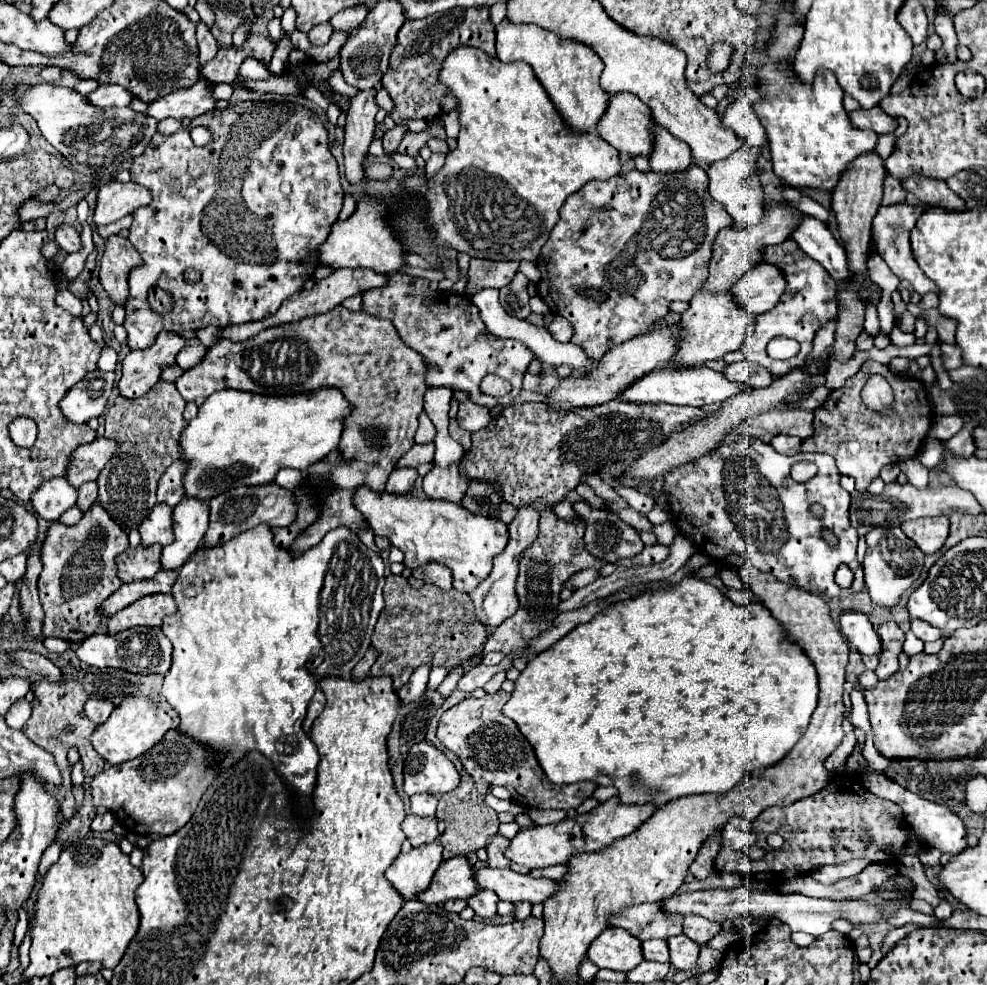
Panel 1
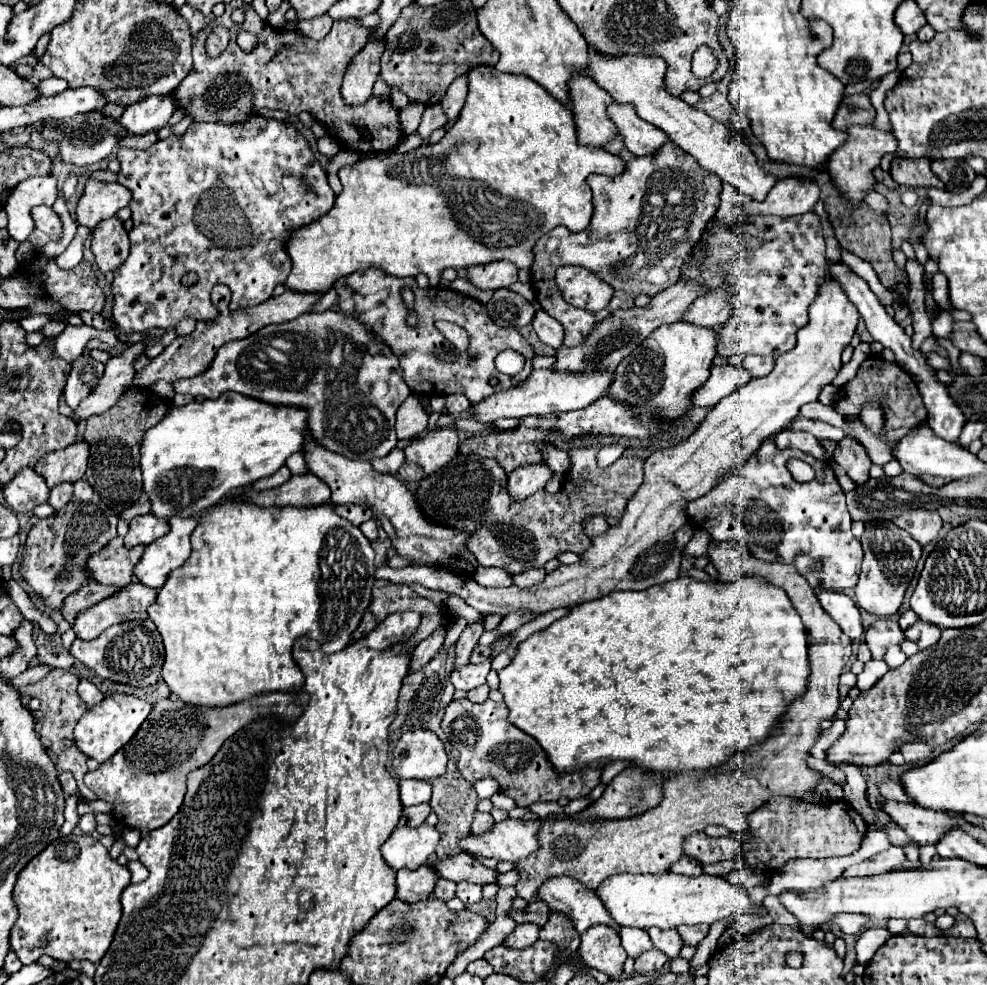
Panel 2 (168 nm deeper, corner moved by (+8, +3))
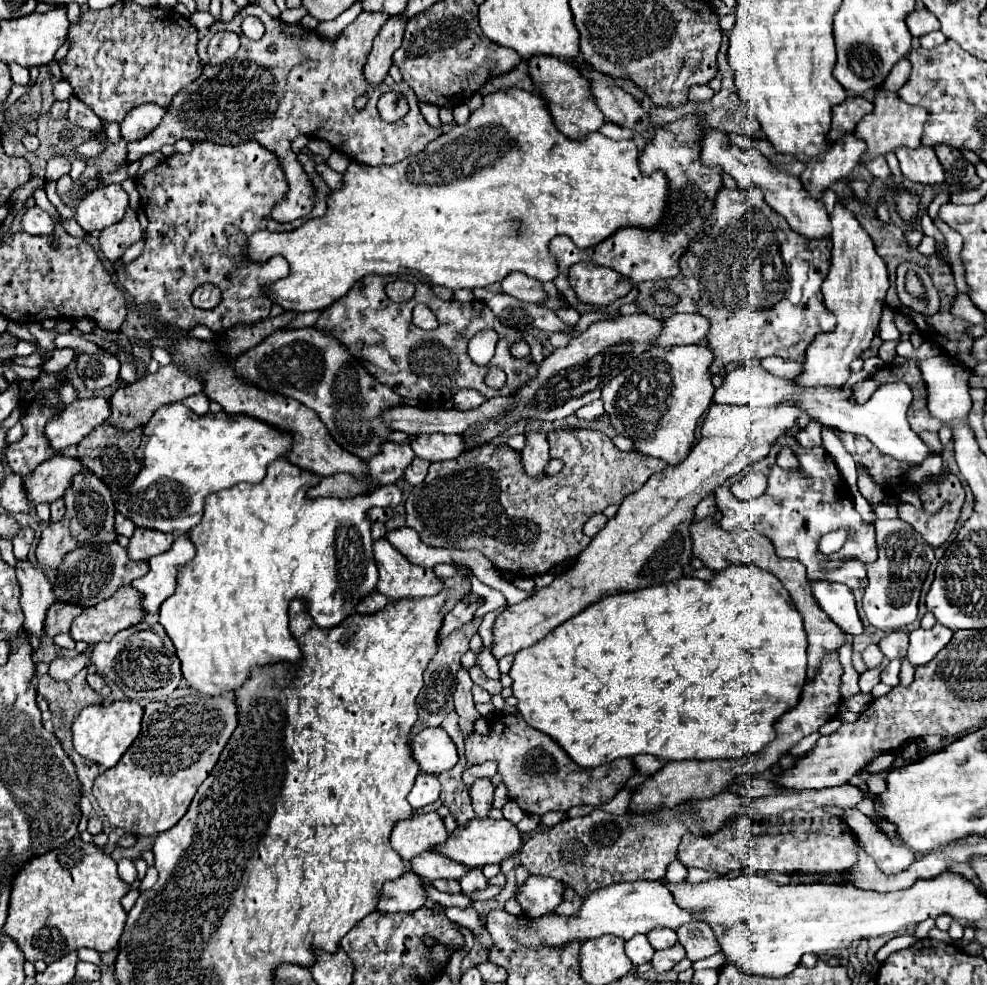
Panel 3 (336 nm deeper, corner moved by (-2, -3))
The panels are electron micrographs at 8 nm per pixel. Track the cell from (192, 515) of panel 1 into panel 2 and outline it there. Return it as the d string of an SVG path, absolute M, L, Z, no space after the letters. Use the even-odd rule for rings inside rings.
M172 516L168 524L170 524L170 532L146 546L146 552L134 570L138 582L150 588L160 588L166 582L168 574L188 560L190 534L194 532L198 522L194 518Z

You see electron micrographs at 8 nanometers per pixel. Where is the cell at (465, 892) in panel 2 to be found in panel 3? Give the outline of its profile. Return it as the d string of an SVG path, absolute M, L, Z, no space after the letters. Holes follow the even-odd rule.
M470 868L458 882L460 882L460 886L462 886L464 892L488 888L488 886L486 886L486 876L482 874L482 868Z

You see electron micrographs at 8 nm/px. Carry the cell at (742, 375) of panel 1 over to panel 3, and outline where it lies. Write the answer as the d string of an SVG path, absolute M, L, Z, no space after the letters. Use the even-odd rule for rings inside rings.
M764 358L762 360L762 368L768 370L774 376L780 378L798 378L798 374L802 374L802 364L800 362L792 362L792 360L782 360L782 358Z

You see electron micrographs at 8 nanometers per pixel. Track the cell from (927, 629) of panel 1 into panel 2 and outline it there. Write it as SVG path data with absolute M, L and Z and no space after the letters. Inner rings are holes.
M918 620L916 624L912 624L912 626L908 626L908 628L904 630L904 636L906 636L908 640L916 642L916 644L920 646L920 650L924 650L924 648L928 648L928 646L932 646L932 644L938 642L938 638L940 638L940 628L934 626L934 624L930 624L930 622Z

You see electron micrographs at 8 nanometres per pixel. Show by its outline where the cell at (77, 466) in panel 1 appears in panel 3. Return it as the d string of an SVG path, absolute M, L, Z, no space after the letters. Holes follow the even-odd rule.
M54 456L46 462L42 462L32 474L24 476L26 496L30 498L32 506L38 506L42 502L54 502L62 498L62 494L70 488L72 476L82 470L80 460L68 458L68 456Z

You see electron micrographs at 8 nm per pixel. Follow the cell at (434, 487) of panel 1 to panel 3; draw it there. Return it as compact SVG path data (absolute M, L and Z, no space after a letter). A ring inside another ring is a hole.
M422 434L412 442L416 456L428 462L442 462L458 458L464 450L458 434Z

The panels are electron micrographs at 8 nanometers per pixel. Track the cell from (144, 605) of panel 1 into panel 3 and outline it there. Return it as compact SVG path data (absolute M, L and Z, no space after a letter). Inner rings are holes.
M122 586L118 594L84 610L70 626L70 636L86 644L110 640L116 632L134 626L144 618L140 608L140 594L132 586Z

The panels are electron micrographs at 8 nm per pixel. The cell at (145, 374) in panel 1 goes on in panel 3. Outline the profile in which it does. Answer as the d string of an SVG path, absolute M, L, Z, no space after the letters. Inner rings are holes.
M88 398L74 400L64 406L58 418L46 424L46 438L50 442L50 450L62 452L64 448L78 444L90 430L100 426L110 416L110 404L104 398Z

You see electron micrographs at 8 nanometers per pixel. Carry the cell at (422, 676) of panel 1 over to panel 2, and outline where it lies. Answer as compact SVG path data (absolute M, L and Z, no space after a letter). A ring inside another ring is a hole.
M438 630L432 636L428 636L426 640L422 640L420 646L414 648L412 658L410 658L410 672L422 670L434 658L434 654L440 650L440 646L444 642L444 636L446 636L446 630Z

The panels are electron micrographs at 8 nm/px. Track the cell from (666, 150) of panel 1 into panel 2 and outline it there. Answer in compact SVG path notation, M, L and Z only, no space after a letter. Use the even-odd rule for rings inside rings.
M610 104L608 116L612 116L612 122L622 134L626 148L634 156L652 156L652 152L658 152L668 142L668 136L660 132L660 128L642 120L628 104Z

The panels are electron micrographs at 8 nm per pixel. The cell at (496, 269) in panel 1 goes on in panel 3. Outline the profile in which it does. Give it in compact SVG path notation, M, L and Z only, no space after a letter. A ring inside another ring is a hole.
M514 272L510 276L506 276L502 280L502 290L522 302L534 302L540 304L548 298L548 294L542 290L542 282L522 274L522 272Z

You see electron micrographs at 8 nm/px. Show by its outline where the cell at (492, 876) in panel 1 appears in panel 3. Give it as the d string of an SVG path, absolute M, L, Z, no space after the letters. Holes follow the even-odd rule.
M436 852L418 854L418 858L412 858L408 864L416 876L420 876L422 880L430 880L430 882L436 878L458 880L462 874L468 872L466 866L462 866L458 862L450 862L448 858L444 858L442 854L436 854Z

